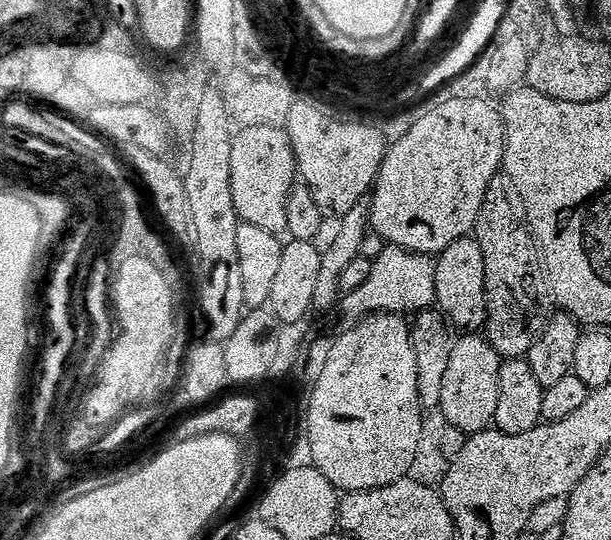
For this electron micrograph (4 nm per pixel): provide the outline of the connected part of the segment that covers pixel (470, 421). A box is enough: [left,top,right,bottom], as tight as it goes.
[441,333,501,436]

